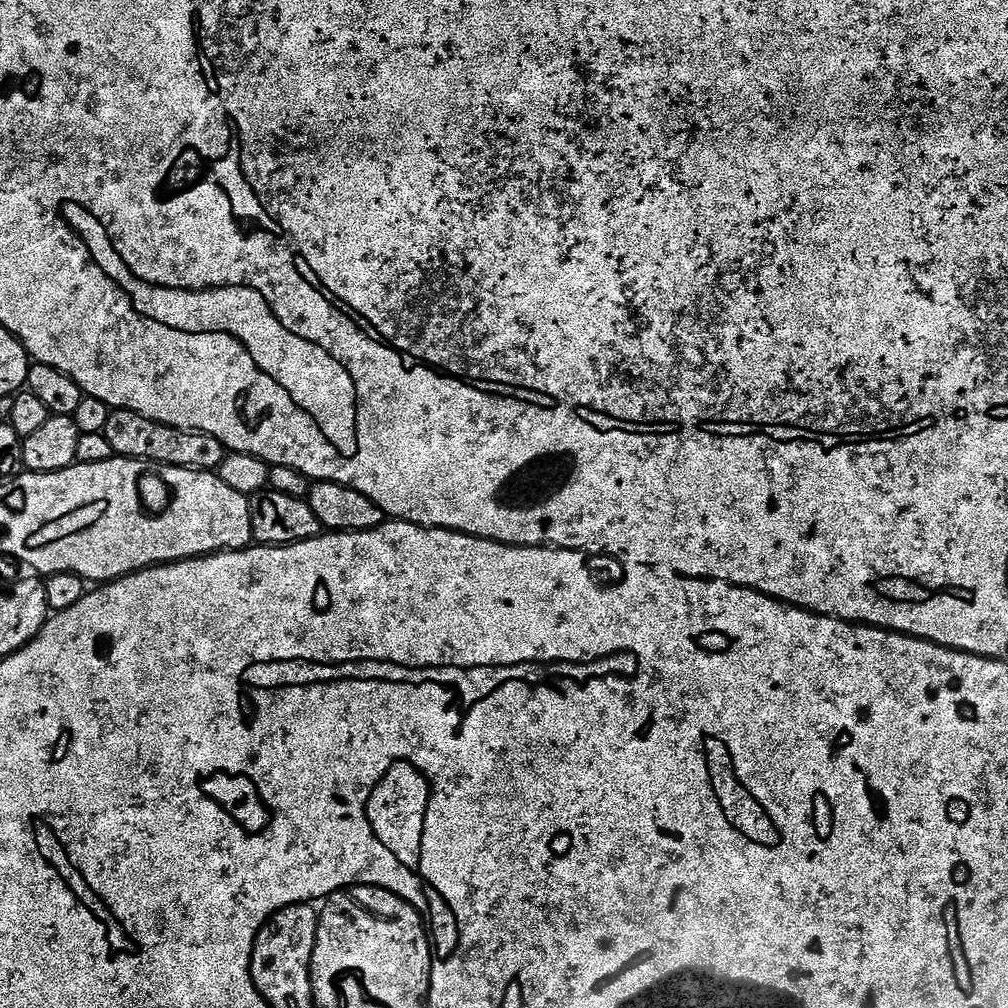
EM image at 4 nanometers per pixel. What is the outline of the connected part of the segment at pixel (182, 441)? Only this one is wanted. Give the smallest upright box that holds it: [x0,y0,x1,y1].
[103,408,226,472]

